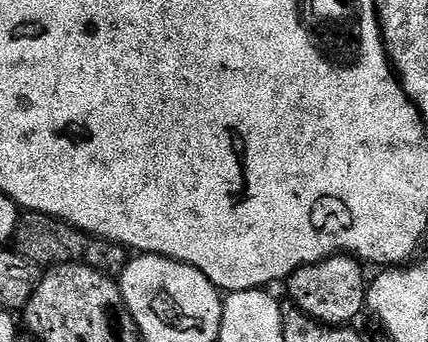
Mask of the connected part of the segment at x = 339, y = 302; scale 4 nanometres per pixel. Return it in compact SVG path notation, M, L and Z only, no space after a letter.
M342 254L332 256L329 260L322 260L319 264L308 264L289 275L288 299L293 307L300 312L306 312L313 320L321 324L334 326L349 326L353 319L367 308L367 276L361 273L362 261Z

